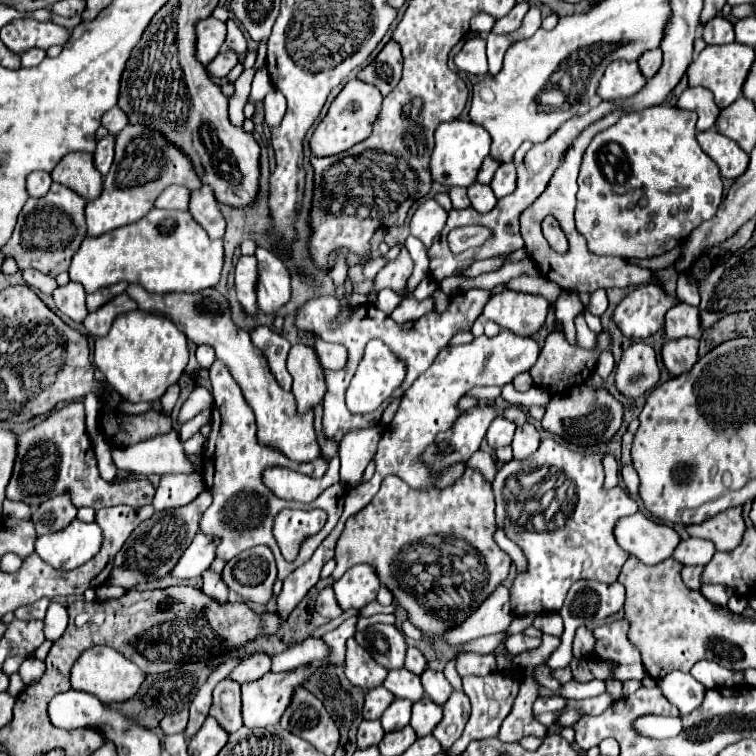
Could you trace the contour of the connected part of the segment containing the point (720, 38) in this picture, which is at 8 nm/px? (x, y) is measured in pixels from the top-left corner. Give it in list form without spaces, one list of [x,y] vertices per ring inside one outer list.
[[[715,16],[705,24],[703,30],[703,40],[707,44],[729,44],[735,42],[735,32],[733,32],[733,24],[723,18],[723,16]]]

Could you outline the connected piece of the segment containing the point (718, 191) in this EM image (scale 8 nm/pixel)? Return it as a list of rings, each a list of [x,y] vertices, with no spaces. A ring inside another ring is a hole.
[[[651,106],[645,108],[641,112],[633,112],[633,114],[623,114],[621,120],[615,126],[609,126],[607,130],[599,132],[589,148],[583,154],[583,164],[581,164],[581,172],[579,172],[579,192],[577,192],[577,208],[575,208],[575,220],[577,220],[577,230],[587,238],[589,250],[593,254],[607,254],[607,256],[619,256],[619,258],[651,258],[651,256],[659,256],[665,254],[669,250],[673,250],[675,246],[679,246],[701,222],[711,220],[721,204],[721,196],[723,196],[723,182],[717,170],[717,164],[701,150],[697,138],[695,138],[695,122],[697,122],[697,114],[695,112],[687,112],[687,110],[679,110],[675,106]]]

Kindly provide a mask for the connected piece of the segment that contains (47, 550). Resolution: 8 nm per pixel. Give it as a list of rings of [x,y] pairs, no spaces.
[[[73,520],[65,530],[39,536],[35,540],[35,552],[57,570],[75,570],[99,552],[101,542],[103,536],[97,522],[85,524]]]

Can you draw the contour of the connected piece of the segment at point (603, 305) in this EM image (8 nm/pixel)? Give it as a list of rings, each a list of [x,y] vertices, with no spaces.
[[[597,290],[591,294],[591,312],[595,316],[601,316],[607,310],[607,292],[605,290]]]

